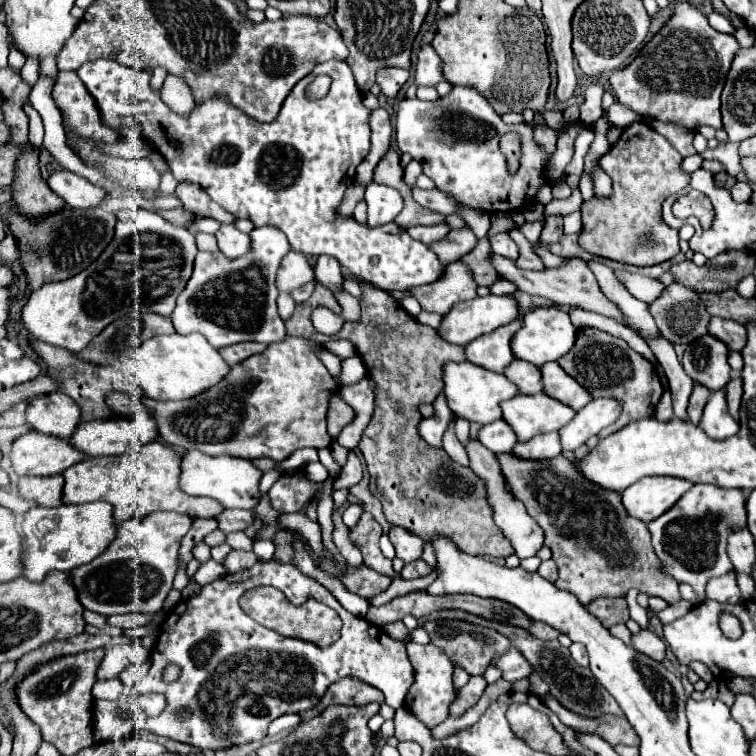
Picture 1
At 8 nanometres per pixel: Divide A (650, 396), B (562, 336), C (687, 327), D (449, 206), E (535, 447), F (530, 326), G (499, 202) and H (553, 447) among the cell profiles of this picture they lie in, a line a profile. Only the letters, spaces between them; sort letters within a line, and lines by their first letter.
A
B F
C
D
E H
G

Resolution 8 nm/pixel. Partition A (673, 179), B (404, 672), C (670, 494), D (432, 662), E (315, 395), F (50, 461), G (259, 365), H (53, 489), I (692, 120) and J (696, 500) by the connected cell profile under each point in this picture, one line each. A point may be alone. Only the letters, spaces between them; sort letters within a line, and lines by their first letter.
A
B
C
D
E G
F
H
I
J

